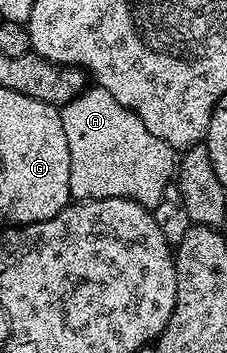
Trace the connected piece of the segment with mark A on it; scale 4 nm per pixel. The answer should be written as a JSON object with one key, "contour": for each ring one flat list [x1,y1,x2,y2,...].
{"contour":[[100,87,86,88,85,92,60,106,63,132,67,135,67,147,71,151,71,175,69,195,77,201,98,201,108,197,122,197,137,201,140,205,152,207,163,199,163,191,175,177,175,151,163,139,151,135,139,119,111,91]]}

